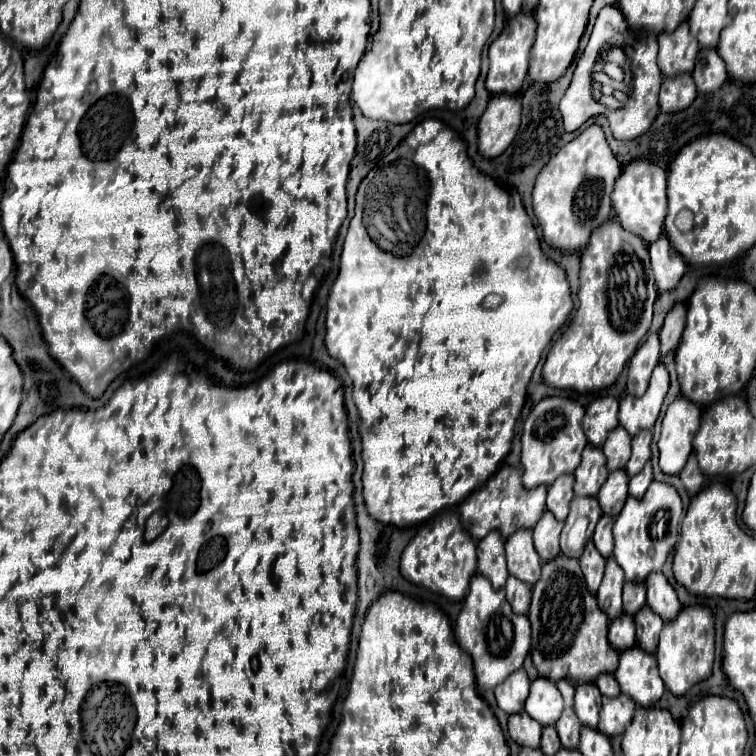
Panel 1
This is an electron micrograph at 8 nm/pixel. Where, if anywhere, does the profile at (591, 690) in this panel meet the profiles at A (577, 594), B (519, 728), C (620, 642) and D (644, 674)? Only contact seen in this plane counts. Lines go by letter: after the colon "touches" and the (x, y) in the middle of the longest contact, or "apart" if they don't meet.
A: touches (584, 680)
B: apart
C: apart
D: apart

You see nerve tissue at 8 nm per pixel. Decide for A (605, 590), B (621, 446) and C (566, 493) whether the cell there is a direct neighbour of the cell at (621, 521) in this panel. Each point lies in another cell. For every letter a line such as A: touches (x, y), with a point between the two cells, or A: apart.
A: touches (620, 567)
B: apart
C: apart

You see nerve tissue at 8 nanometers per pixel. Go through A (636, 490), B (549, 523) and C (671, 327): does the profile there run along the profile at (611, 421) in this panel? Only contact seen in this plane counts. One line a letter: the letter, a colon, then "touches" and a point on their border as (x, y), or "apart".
A: apart
B: apart
C: apart

